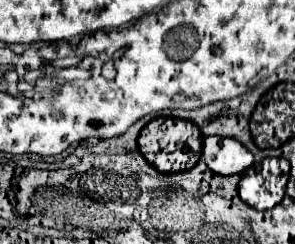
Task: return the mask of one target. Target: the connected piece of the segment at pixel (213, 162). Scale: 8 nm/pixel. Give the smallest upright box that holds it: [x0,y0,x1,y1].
[205,137,253,175]

